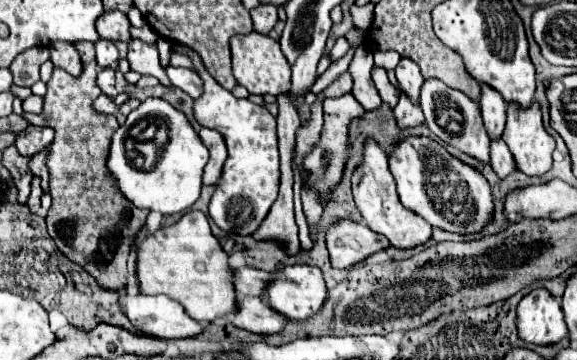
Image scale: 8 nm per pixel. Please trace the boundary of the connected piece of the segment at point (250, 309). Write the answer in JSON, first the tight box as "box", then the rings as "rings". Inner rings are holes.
{"box":[231,297,287,333],"rings":[[[239,297],[239,309],[231,317],[231,323],[237,327],[243,327],[251,333],[279,333],[287,325],[287,317],[279,315],[273,307],[269,307],[259,297]]]}

